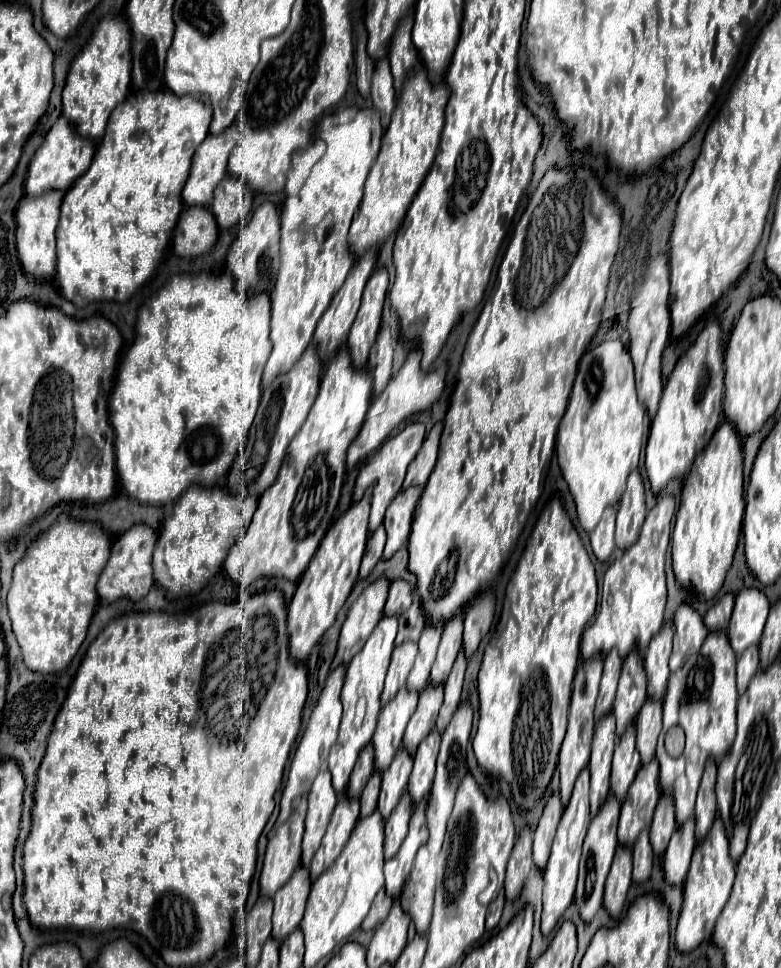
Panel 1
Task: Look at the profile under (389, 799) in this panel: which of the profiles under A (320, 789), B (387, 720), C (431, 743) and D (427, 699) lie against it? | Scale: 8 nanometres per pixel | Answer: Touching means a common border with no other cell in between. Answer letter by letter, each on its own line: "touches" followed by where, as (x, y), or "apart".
A: apart
B: touches (392, 759)
C: touches (410, 773)
D: touches (407, 751)

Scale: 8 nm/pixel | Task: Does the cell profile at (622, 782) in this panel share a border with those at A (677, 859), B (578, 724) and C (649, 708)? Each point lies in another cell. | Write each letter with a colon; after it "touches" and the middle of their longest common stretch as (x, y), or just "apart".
A: apart
B: apart
C: touches (636, 746)

